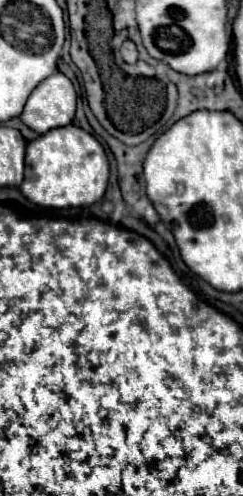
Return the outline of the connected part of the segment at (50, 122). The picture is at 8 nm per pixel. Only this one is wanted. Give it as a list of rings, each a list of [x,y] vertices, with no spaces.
[[[57,71],[33,89],[21,113],[21,121],[35,133],[43,135],[51,129],[69,125],[75,115],[75,103],[77,93],[73,83]]]

